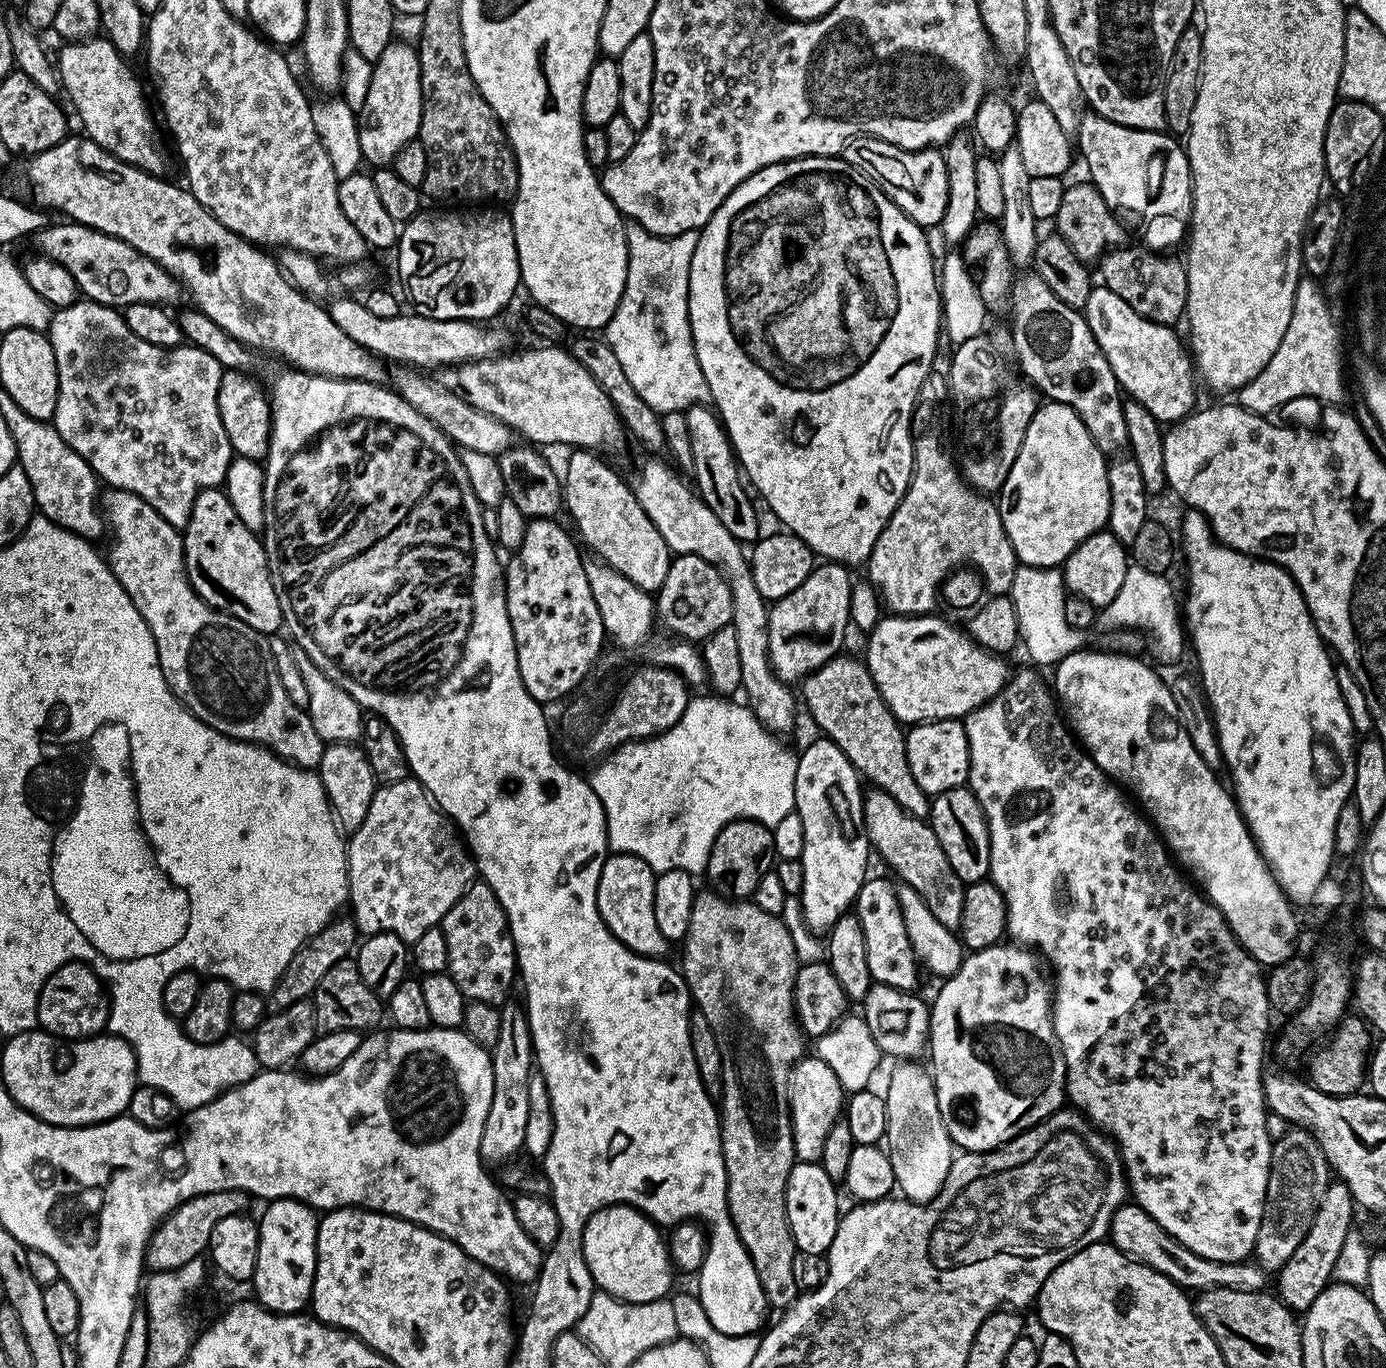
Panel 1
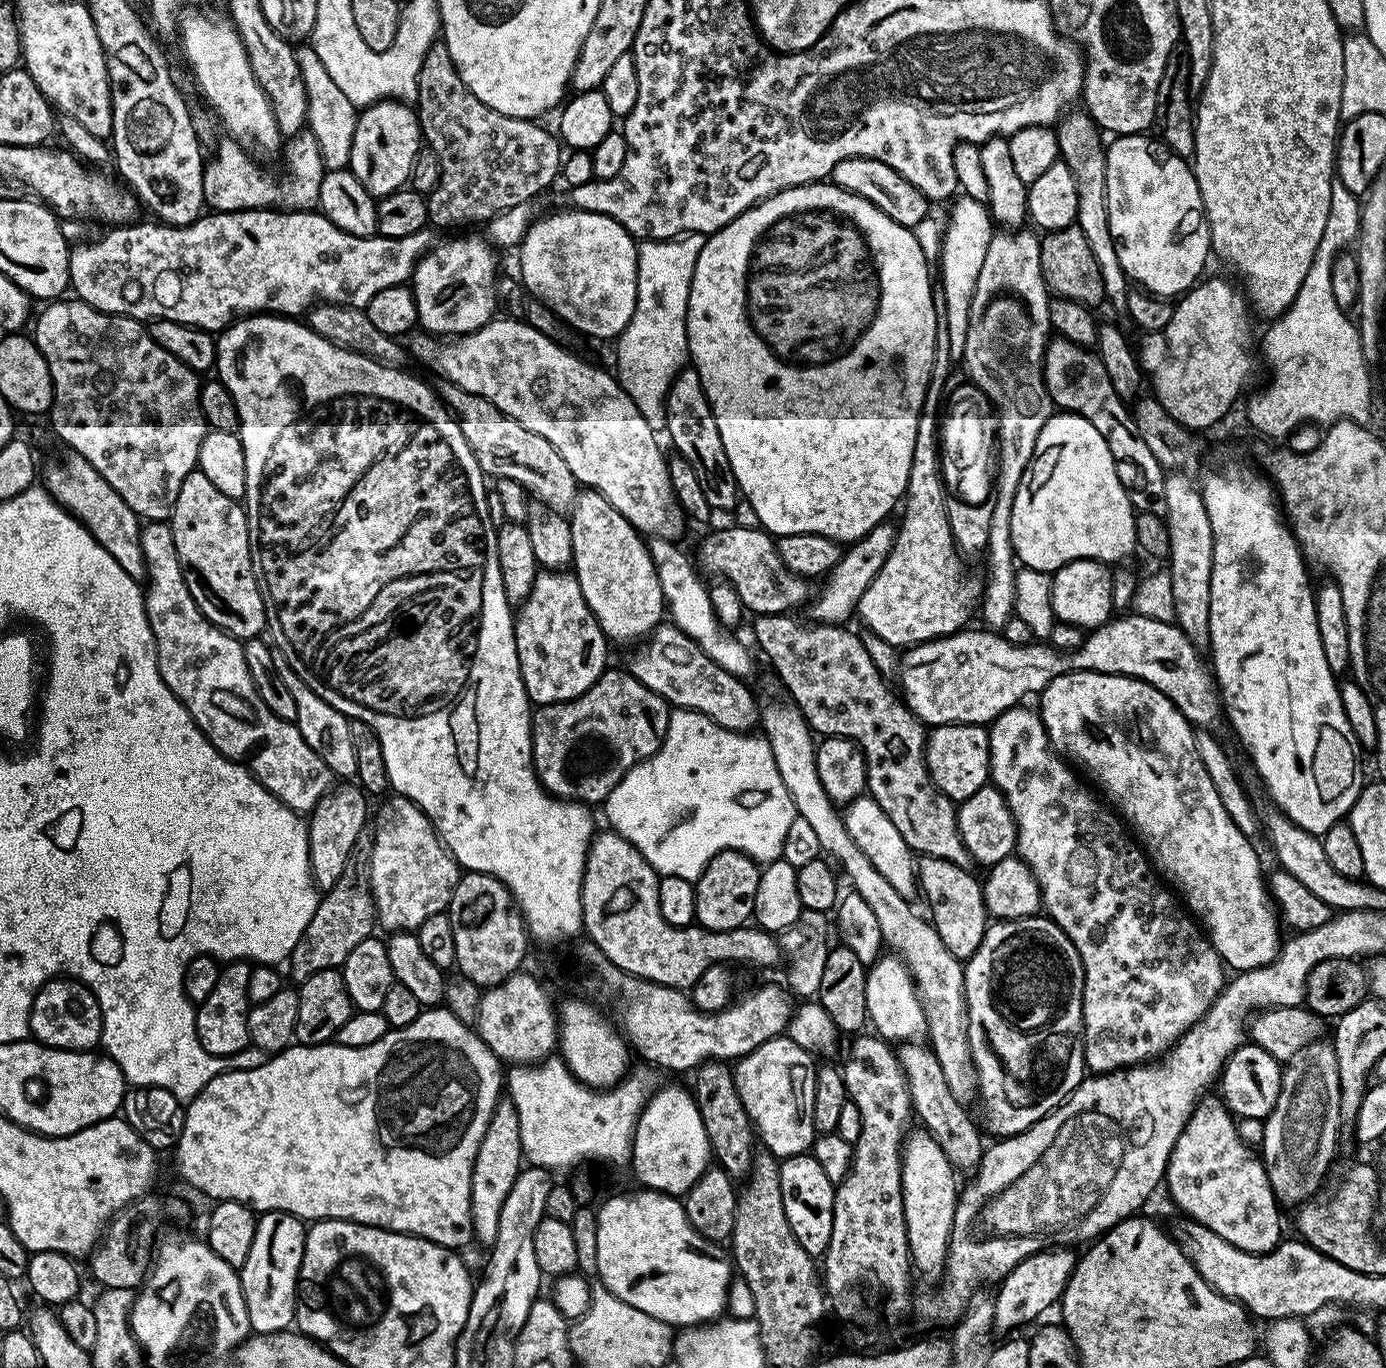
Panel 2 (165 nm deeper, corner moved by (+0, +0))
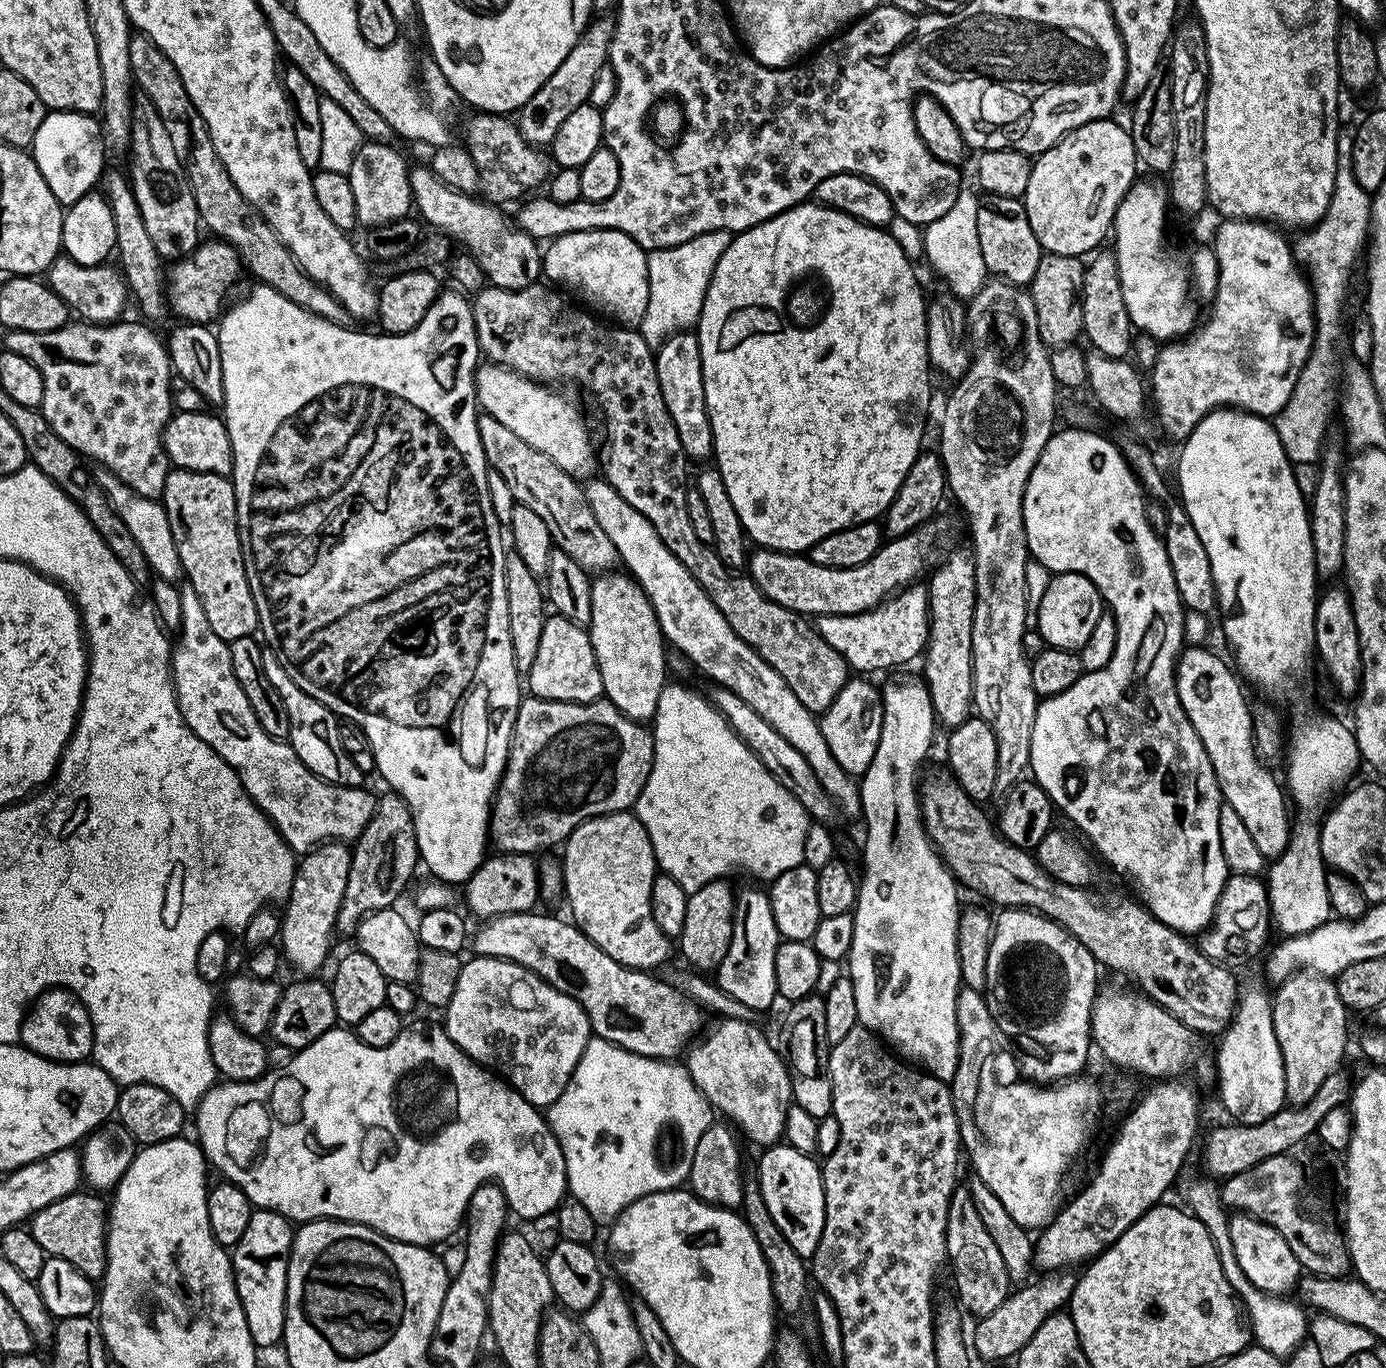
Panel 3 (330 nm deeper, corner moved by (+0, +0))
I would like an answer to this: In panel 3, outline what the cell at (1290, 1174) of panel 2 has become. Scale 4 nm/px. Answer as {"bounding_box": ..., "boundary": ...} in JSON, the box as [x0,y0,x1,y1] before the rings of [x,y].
{"bounding_box":[1272,970,1349,1106],"boundary":[[[1301,970],[1295,972],[1289,980],[1283,981],[1280,988],[1274,992],[1272,1000],[1272,1025],[1274,1034],[1278,1038],[1278,1046],[1282,1050],[1282,1062],[1284,1063],[1284,1077],[1286,1078],[1287,1103],[1295,1106],[1310,1102],[1318,1091],[1318,1086],[1326,1082],[1331,1072],[1341,1067],[1340,1059],[1348,1048],[1348,1016],[1349,1009],[1338,998],[1338,990],[1335,983],[1327,976],[1321,976],[1318,972]]]}

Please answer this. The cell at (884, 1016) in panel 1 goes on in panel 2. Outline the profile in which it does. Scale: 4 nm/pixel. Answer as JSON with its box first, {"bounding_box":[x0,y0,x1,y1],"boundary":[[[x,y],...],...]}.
{"bounding_box":[895,1042,986,1174],"boundary":[[[904,1042],[895,1049],[895,1054],[908,1083],[915,1119],[920,1120],[919,1123],[927,1129],[934,1142],[938,1142],[942,1154],[946,1154],[953,1168],[965,1174],[975,1172],[984,1156],[986,1144],[985,1141],[980,1141],[980,1132],[971,1116],[964,1110],[965,1105],[954,1098],[952,1089],[946,1082],[946,1074],[942,1074],[942,1066],[936,1053],[927,1043]]]}

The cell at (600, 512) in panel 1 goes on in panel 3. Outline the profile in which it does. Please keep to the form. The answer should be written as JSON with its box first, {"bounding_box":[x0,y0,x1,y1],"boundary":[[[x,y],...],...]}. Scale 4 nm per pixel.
{"bounding_box":[586,570,669,722],"boundary":[[[613,570],[607,574],[600,574],[592,580],[592,593],[590,594],[590,622],[586,631],[590,642],[594,646],[596,665],[602,674],[604,696],[626,718],[648,722],[655,717],[658,706],[658,694],[662,694],[666,683],[664,672],[669,671],[666,641],[660,630],[660,623],[654,614],[648,595],[642,591],[640,585],[632,579],[631,575],[619,576],[619,571]]]}

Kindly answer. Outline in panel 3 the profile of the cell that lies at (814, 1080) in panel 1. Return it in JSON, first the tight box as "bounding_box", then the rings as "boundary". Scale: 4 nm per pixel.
{"bounding_box":[686,1020,793,1146],"boundary":[[[724,1020],[721,1024],[710,1028],[703,1033],[704,1040],[702,1036],[687,1049],[686,1067],[688,1073],[692,1075],[692,1081],[700,1087],[700,1092],[707,1098],[708,1103],[719,1111],[721,1108],[729,1116],[727,1119],[733,1125],[738,1126],[739,1131],[745,1137],[748,1135],[754,1143],[760,1144],[759,1146],[771,1146],[777,1143],[784,1136],[784,1125],[788,1122],[788,1110],[793,1103],[792,1074],[785,1057],[781,1053],[779,1056],[772,1049],[771,1042],[764,1037],[763,1030],[755,1028],[748,1020]]]}

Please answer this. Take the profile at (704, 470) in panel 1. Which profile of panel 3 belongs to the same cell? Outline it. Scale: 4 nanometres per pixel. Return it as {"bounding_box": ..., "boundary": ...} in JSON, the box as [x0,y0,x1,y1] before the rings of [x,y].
{"bounding_box":[654,330,714,461],"boundary":[[[692,330],[675,332],[660,343],[654,355],[658,386],[662,390],[662,402],[666,402],[670,422],[674,422],[674,430],[678,430],[678,442],[682,442],[685,457],[689,461],[704,460],[707,456],[709,459],[713,455],[714,434],[710,426],[706,390],[702,382],[702,350],[699,335]]]}

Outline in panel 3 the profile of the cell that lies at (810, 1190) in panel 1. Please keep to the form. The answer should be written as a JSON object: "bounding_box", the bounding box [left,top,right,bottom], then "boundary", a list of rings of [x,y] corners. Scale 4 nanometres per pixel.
{"bounding_box":[758,1142,826,1258],"boundary":[[[777,1142],[765,1147],[760,1156],[760,1180],[758,1190],[770,1210],[770,1218],[782,1230],[786,1242],[801,1258],[811,1258],[818,1250],[826,1202],[824,1201],[824,1173],[809,1153],[800,1152],[787,1142]]]}

